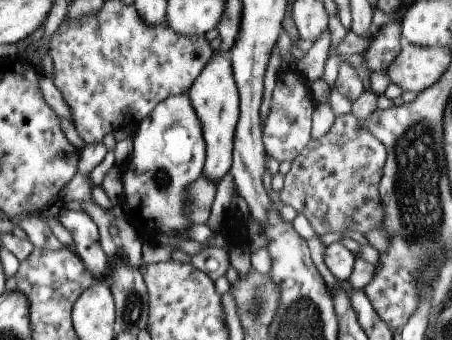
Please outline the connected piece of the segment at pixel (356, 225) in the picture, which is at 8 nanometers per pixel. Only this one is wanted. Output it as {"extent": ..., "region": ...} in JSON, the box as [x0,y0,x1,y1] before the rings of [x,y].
{"extent":[278,114,386,237],"region":[[[341,114],[333,120],[324,136],[317,140],[309,140],[302,152],[291,160],[288,172],[283,178],[283,188],[278,193],[279,200],[283,205],[291,206],[296,215],[303,215],[319,237],[341,230],[363,233],[373,228],[377,229],[383,222],[378,185],[385,162],[386,150],[383,144],[377,138],[373,138],[369,130],[361,128],[353,114]]]}

